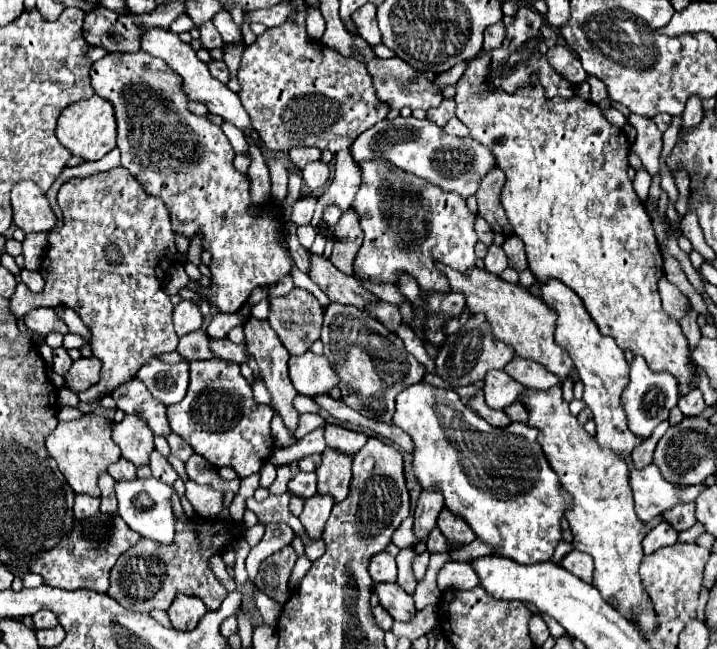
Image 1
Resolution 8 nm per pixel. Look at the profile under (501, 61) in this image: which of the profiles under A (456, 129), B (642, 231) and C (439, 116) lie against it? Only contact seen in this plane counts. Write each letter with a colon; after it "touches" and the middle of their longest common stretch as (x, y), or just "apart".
A: apart
B: touches (525, 84)
C: apart

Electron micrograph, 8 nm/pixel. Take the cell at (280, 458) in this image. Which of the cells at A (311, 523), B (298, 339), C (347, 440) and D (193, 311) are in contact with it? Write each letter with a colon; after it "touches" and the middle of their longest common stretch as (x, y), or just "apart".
A: apart
B: apart
C: touches (324, 438)
D: apart

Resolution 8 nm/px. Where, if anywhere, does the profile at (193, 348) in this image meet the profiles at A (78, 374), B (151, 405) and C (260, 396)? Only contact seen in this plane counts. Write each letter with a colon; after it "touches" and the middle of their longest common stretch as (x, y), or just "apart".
A: apart
B: apart
C: apart

